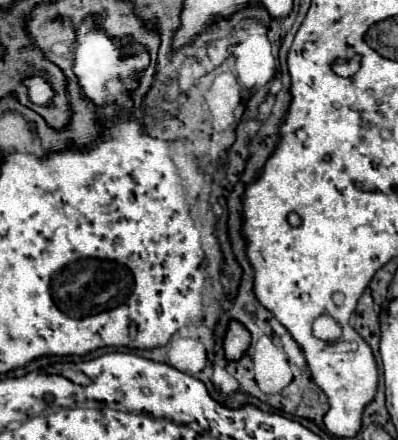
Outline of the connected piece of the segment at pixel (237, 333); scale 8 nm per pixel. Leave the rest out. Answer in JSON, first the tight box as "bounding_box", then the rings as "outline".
{"bounding_box":[224,321,250,359],"outline":[[[230,321],[230,329],[228,335],[224,339],[224,351],[226,351],[226,359],[240,359],[244,355],[244,351],[250,345],[250,333],[238,323],[238,321]]]}

